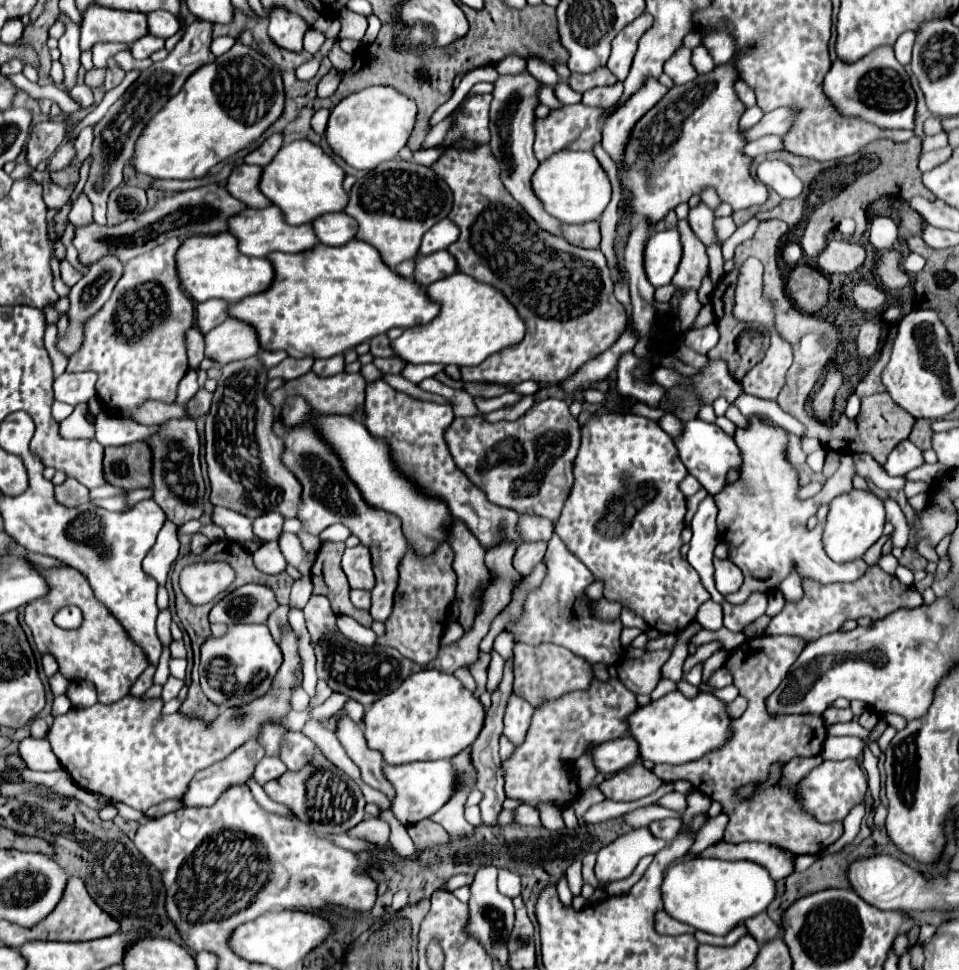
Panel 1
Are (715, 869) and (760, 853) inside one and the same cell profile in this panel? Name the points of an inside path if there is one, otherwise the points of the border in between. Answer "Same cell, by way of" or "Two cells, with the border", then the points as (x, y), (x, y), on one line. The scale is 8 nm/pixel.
Two cells, with the border (700, 856), (731, 861), (751, 860), (756, 864), (760, 864), (760, 866), (764, 866), (770, 873), (770, 876), (776, 881)

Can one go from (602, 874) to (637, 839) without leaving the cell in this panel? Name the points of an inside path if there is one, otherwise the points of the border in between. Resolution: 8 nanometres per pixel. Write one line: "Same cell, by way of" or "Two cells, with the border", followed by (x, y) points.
Same cell, by way of (622, 860)

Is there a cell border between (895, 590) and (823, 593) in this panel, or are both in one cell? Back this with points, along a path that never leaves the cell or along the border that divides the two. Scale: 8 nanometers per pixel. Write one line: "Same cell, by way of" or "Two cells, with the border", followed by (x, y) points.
Same cell, by way of (893, 594)

